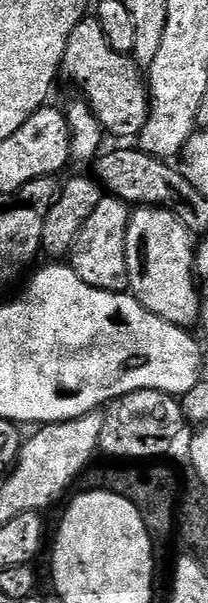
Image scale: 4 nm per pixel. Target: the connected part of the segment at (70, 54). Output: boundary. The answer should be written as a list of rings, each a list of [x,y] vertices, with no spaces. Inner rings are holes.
[[[87,16],[76,24],[72,36],[68,36],[68,48],[64,48],[64,60],[62,61],[61,73],[66,74],[78,85],[81,97],[94,110],[94,115],[100,120],[103,131],[107,135],[115,134],[118,138],[137,139],[142,133],[144,124],[148,124],[150,115],[150,92],[148,89],[148,78],[143,67],[134,61],[128,54],[116,52],[112,44],[108,44],[108,36],[104,36],[104,28],[100,28],[97,17]]]

